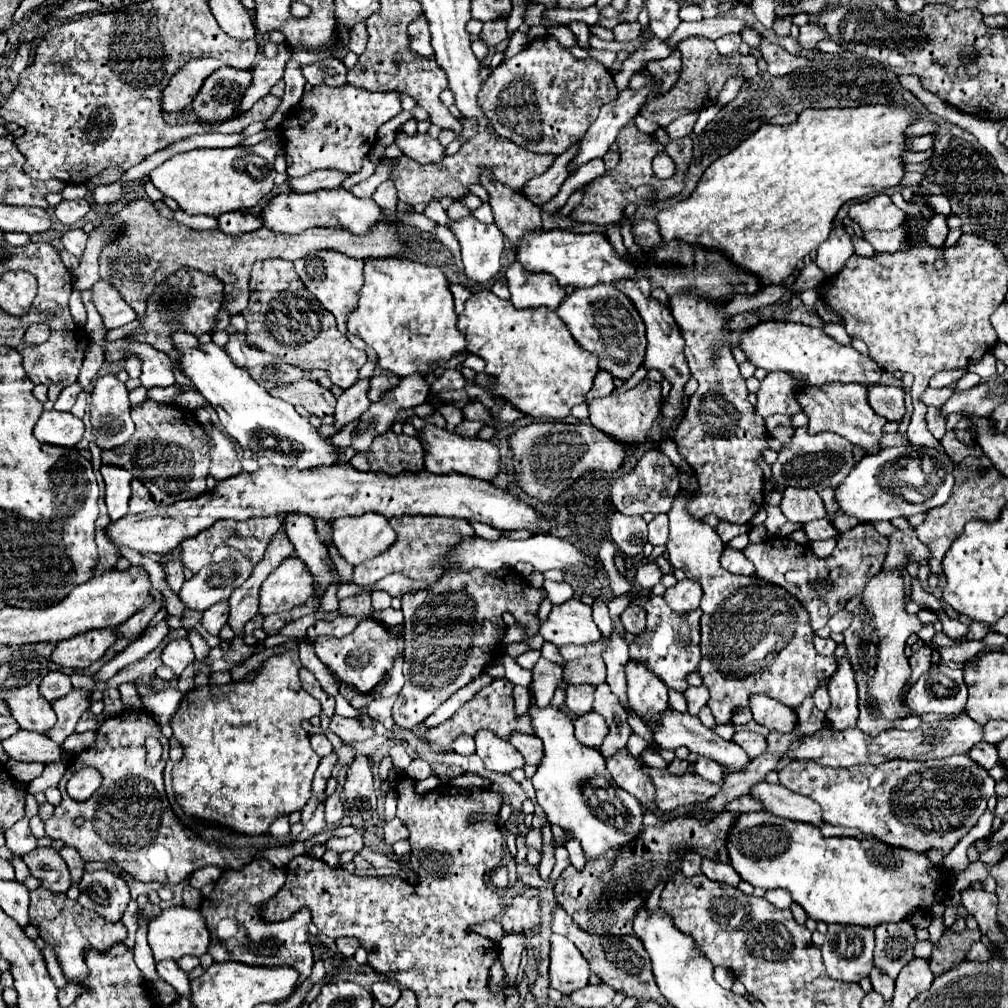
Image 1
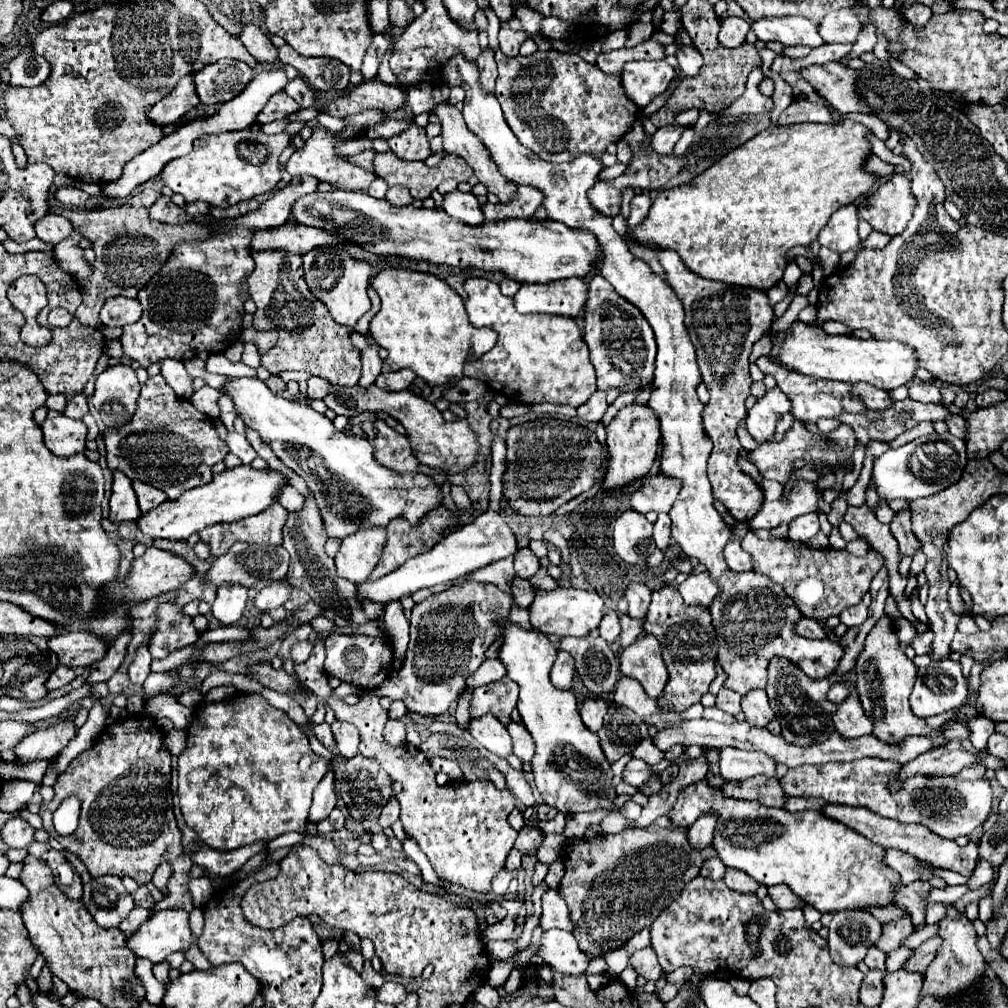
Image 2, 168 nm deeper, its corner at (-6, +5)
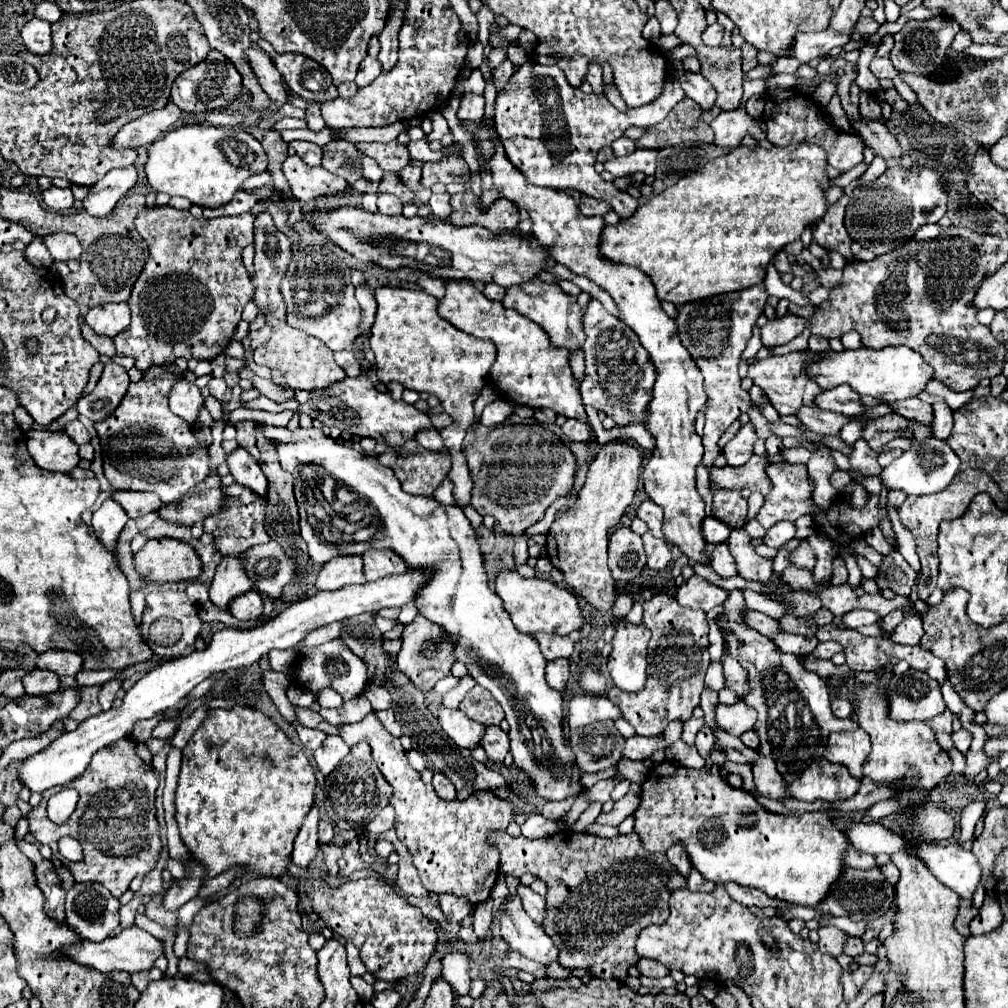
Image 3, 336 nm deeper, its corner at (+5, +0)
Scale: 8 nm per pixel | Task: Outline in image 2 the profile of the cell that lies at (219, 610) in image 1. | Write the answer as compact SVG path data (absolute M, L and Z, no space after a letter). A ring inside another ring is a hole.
M221 585L217 589L217 599L211 607L213 617L223 625L233 625L241 619L247 605L247 589L241 585Z

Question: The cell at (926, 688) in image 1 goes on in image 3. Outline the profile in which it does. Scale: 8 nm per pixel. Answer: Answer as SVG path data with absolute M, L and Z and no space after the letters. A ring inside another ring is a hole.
M906 670L904 674L894 674L888 692L888 716L896 722L910 720L930 720L946 710L940 686L928 674L918 670Z

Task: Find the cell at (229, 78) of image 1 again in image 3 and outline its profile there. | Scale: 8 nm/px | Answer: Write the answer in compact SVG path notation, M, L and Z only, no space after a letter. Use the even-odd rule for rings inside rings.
M210 50L206 60L196 64L196 68L184 70L172 84L172 102L182 112L192 112L192 114L220 110L232 104L236 98L240 98L240 94L242 94L242 78L238 70L222 52L216 50Z

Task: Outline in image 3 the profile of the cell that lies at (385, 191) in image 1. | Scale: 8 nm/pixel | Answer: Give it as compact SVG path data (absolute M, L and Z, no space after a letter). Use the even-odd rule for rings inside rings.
M378 194L378 212L380 214L390 214L390 216L402 214L400 198L396 198L392 194Z

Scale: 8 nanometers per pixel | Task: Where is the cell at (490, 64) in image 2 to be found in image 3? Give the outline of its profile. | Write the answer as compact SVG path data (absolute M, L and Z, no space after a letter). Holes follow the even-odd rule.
M464 94L462 102L460 102L460 110L458 110L458 118L462 122L474 122L478 124L484 116L484 96L476 96L476 94Z

